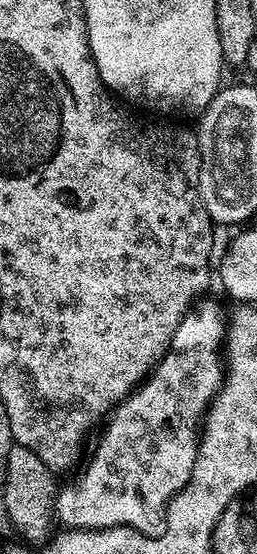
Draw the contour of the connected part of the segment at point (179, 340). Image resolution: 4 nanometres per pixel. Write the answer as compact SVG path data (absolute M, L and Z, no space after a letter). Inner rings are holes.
M205 300L195 303L180 322L180 326L176 326L176 334L170 340L170 347L162 355L161 360L154 365L154 371L109 413L108 419L110 418L110 421L107 422L106 429L103 430L102 437L99 438L98 445L95 446L94 453L91 454L90 461L86 464L86 469L71 484L66 484L63 488L61 485L57 489L56 520L57 523L62 523L63 529L92 532L98 528L130 528L133 532L143 532L146 536L157 536L166 527L166 508L173 502L174 496L184 490L184 486L192 478L192 470L196 466L200 433L204 428L204 421L210 411L210 406L218 397L218 392L221 391L224 381L224 345L227 343L228 316L222 313L220 305Z

